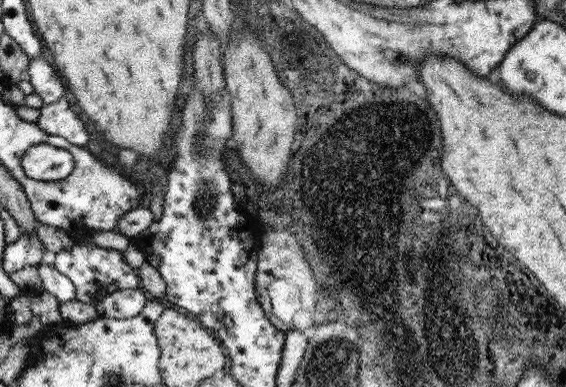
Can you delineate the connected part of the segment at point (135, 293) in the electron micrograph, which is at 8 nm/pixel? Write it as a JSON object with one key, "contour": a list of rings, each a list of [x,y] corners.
{"contour":[[[140,288],[120,290],[104,297],[96,307],[98,315],[116,319],[134,317],[148,303],[147,294]]]}

